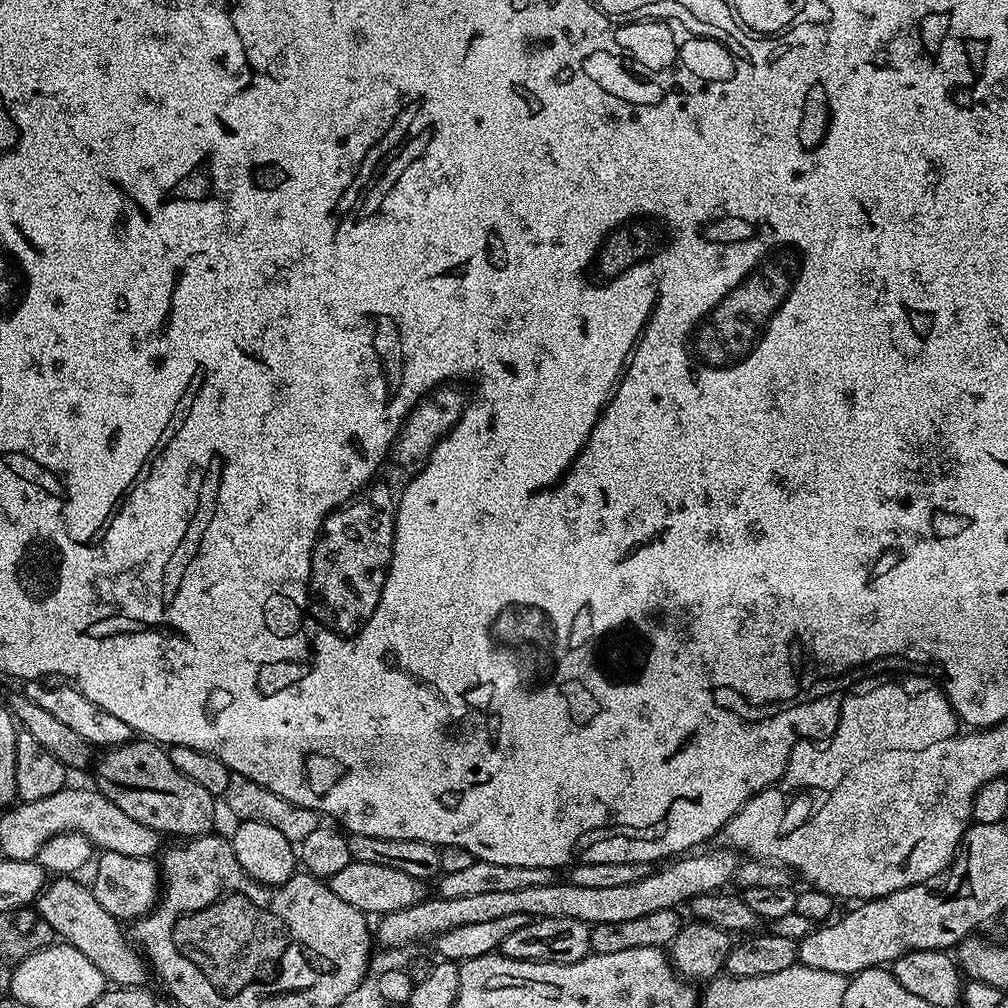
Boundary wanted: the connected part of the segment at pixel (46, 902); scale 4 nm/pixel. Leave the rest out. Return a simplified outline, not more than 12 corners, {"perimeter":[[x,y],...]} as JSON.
{"perimeter":[[56,876],[35,910],[105,981],[147,985],[149,965],[87,883]]}

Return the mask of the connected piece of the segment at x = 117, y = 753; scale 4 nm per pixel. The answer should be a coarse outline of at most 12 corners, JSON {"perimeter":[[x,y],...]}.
{"perimeter":[[154,740],[95,761],[94,787],[134,822],[207,836],[217,797]]}

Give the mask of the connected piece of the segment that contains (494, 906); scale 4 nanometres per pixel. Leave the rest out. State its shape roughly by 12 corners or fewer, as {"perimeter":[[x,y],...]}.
{"perimeter":[[719,846],[630,886],[553,882],[426,898],[379,917],[388,948],[506,914],[630,922],[727,889],[738,856]]}

